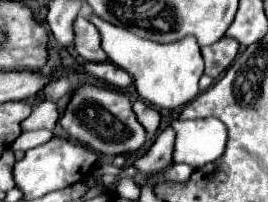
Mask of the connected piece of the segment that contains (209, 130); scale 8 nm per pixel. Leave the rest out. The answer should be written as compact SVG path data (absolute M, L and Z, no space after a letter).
M216 117L194 121L174 119L172 129L176 131L176 163L188 163L196 169L198 163L200 167L206 163L214 163L226 149L228 129Z

